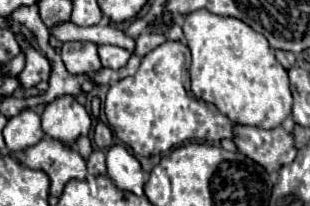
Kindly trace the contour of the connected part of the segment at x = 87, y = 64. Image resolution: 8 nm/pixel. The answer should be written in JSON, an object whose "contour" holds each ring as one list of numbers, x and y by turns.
{"contour":[[65,42,61,48,61,58,65,68,75,76,95,74,103,70,97,54,95,42]]}

